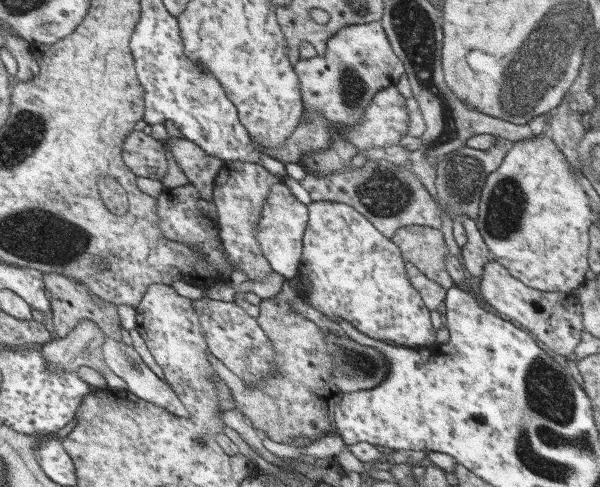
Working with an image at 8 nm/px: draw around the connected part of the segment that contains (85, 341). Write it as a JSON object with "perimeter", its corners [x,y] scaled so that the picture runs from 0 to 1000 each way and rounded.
{"perimeter":[[[132,657],[130,665],[112,684],[108,694],[85,698],[82,704],[68,706],[68,729],[82,756],[87,760],[110,760],[110,764],[132,764],[135,752],[145,752],[162,762],[177,780],[183,799],[205,801],[213,797],[212,782],[202,776],[182,749],[177,747],[177,735],[170,721],[175,708],[177,686],[167,676],[167,669],[153,657]]]}

